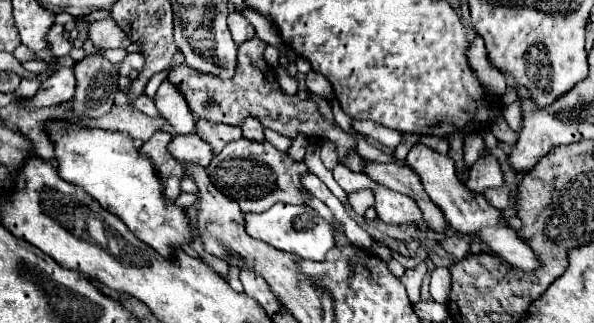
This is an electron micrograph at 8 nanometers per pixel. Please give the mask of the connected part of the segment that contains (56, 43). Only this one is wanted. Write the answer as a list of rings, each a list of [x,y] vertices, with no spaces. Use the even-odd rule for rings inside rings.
[[[55,24],[51,28],[51,34],[49,34],[49,42],[51,42],[51,54],[61,58],[61,56],[67,56],[71,50],[73,50],[73,44],[65,38],[65,28],[61,24]]]

